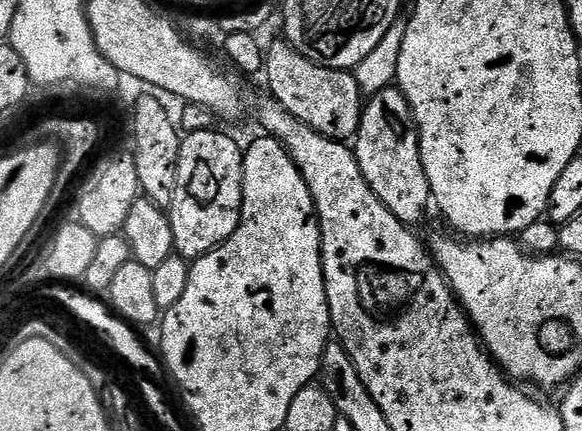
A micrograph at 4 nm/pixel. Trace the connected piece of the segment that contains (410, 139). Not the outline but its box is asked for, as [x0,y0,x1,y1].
[352,87,432,226]

